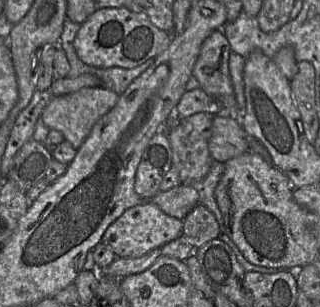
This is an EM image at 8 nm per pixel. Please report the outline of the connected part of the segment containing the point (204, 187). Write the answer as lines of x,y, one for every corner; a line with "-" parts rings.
213,160
213,163
207,175
203,179
189,185
191,185
198,192
199,203
203,204
215,216
220,230
218,239
223,241
233,251
237,261
244,268
244,270
247,272
252,271
264,274
277,273
278,271
280,271
279,269
257,266
248,262
242,255
238,247
227,235
221,211
214,197
214,190
223,174
223,171
224,163

